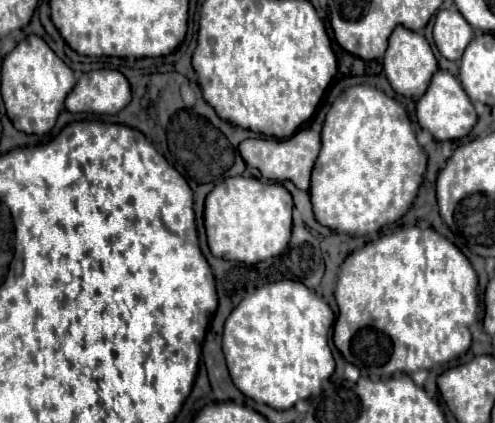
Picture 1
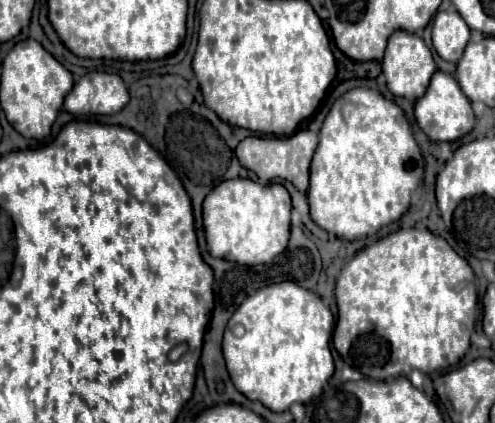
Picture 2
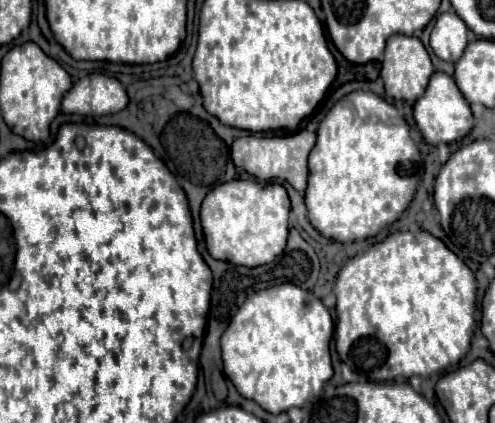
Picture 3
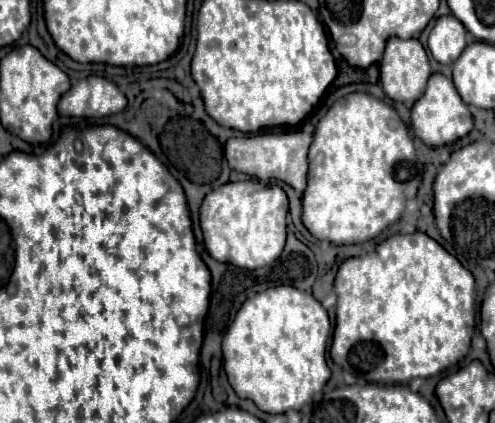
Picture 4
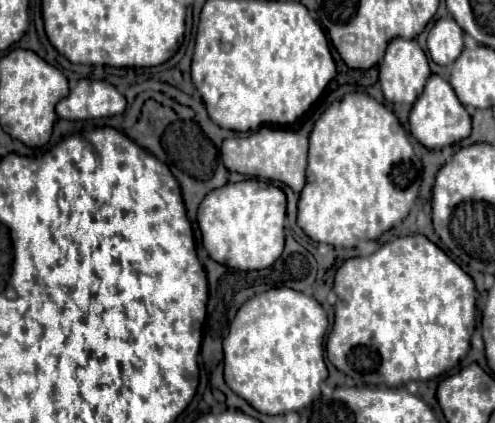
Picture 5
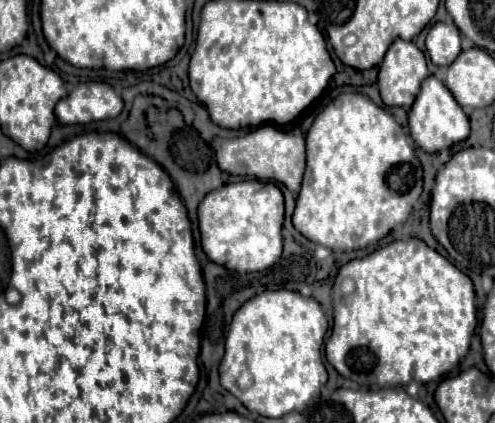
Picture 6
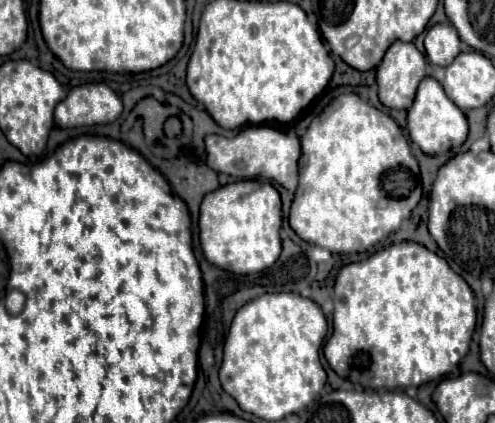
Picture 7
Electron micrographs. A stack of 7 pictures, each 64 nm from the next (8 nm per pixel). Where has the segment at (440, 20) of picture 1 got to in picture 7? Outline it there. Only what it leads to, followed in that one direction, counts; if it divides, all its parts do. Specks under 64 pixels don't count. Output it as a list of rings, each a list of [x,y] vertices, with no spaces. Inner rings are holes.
[[[436,24],[424,38],[424,48],[430,64],[448,66],[460,52],[458,32],[450,24]]]

